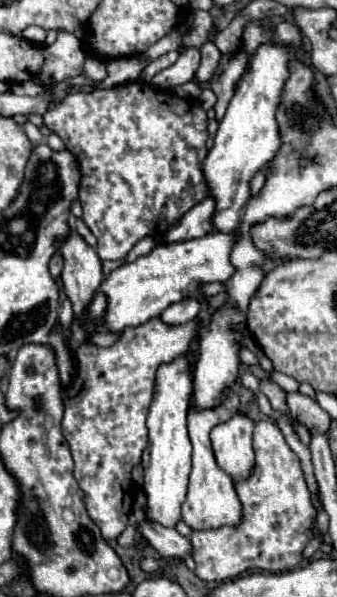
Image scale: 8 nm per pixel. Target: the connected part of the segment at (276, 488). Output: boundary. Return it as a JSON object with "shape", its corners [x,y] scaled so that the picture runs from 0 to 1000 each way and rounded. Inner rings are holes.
{"shape":[[[783,704],[766,707],[754,717],[754,757],[760,757],[760,777],[730,804],[694,807],[706,834],[724,851],[724,868],[706,881],[694,884],[647,884],[647,888],[582,888],[564,894],[564,911],[570,911],[570,935],[582,941],[576,961],[593,972],[688,972],[724,955],[748,951],[777,951],[795,958],[831,958],[831,955],[866,955],[884,945],[902,941],[902,918],[908,911],[932,901],[926,878],[938,868],[938,854],[920,841],[920,821],[908,814],[890,771],[884,764],[861,754],[849,744],[831,717],[819,714],[813,704]]]}

